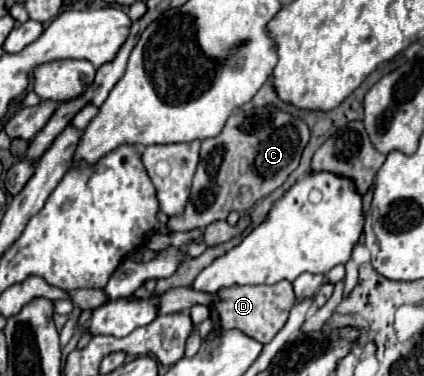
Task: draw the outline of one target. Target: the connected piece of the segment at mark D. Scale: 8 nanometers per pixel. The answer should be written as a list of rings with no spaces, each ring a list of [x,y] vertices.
[[[286,280],[276,282],[272,286],[268,284],[260,284],[260,286],[232,286],[232,288],[222,288],[218,292],[218,304],[216,310],[220,314],[220,324],[222,330],[232,330],[238,328],[240,332],[244,332],[246,336],[268,344],[286,324],[288,314],[292,304],[296,302],[294,290],[292,286],[286,286]]]

